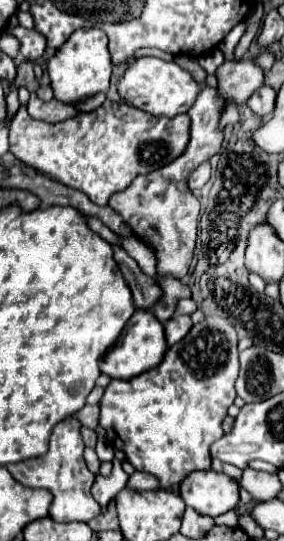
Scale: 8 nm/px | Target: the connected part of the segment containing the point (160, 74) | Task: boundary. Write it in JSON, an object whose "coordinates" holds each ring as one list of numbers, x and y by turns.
{"coordinates":[[139,57,135,59,125,75,119,81,119,95,133,107,147,111,155,117,175,117,187,113,199,95,199,83,191,77,189,71,181,69,173,61,163,61,157,57]]}

